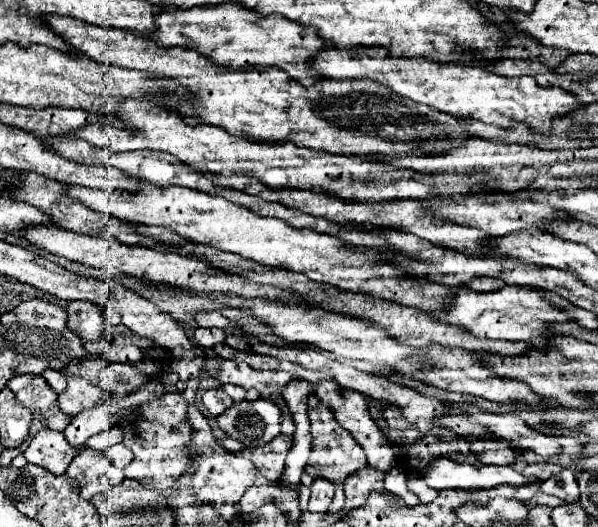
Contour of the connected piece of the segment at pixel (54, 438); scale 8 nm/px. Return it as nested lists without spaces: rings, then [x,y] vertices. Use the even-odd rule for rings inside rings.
[[[41,429],[25,449],[25,459],[29,463],[41,465],[47,471],[55,475],[63,475],[65,467],[73,461],[73,455],[77,455],[79,447],[71,447],[61,431],[53,429]]]

